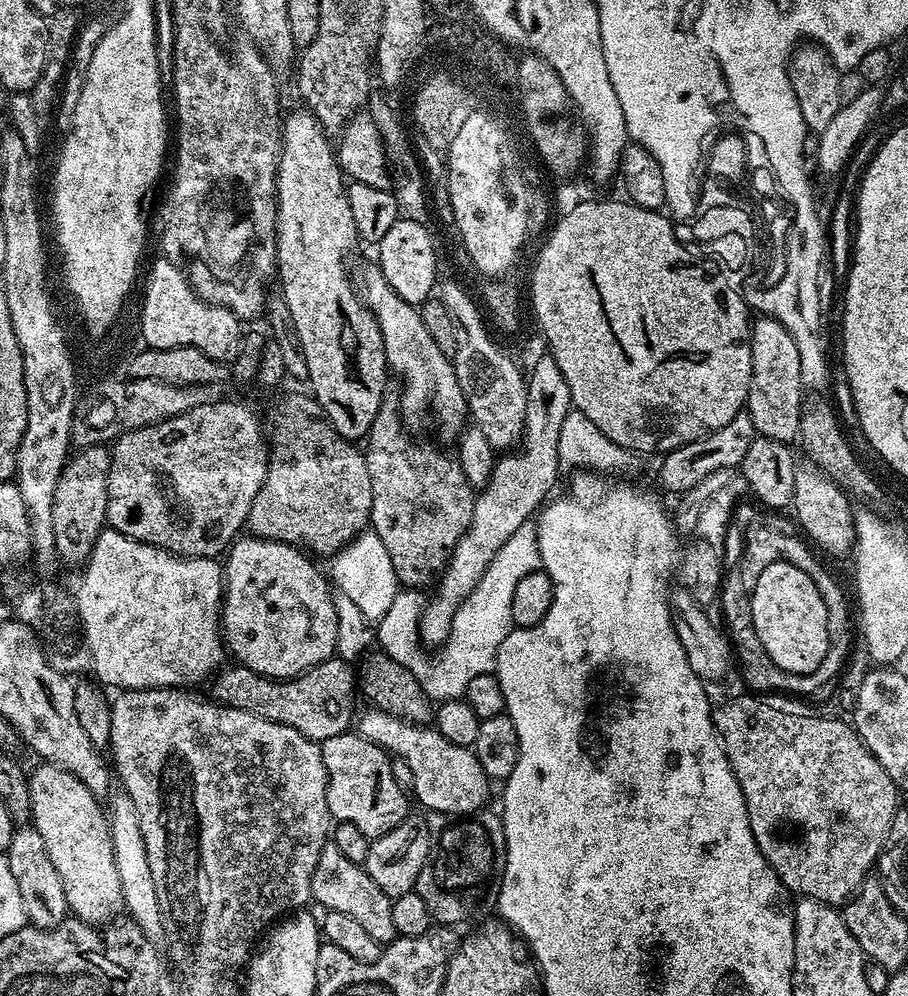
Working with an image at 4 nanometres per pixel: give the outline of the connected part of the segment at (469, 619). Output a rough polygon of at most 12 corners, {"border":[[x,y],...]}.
{"border":[[518,526],[458,606],[432,664],[410,668],[432,702],[495,673],[510,602],[541,567]]}

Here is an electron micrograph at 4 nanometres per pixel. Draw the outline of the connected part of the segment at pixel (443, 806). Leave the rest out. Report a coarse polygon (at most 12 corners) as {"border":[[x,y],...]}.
{"border":[[359,713],[355,731],[397,752],[432,812],[479,813],[490,781],[472,748],[435,727]]}

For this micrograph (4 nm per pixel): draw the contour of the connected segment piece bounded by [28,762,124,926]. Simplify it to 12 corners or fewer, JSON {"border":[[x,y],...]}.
{"border":[[74,773],[28,776],[69,913],[124,908],[105,811]]}

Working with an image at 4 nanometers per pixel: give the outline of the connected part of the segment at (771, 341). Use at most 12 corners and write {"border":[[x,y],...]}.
{"border":[[775,316],[751,321],[746,411],[791,445],[806,403],[802,362]]}

